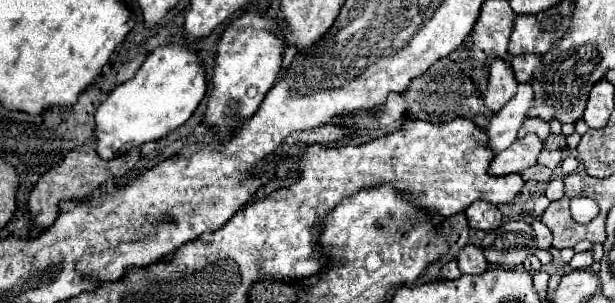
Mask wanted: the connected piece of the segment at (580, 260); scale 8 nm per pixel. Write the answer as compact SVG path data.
M582 251L582 253L576 253L570 261L570 267L572 269L590 269L590 265L594 263L594 257L592 257L592 251Z

